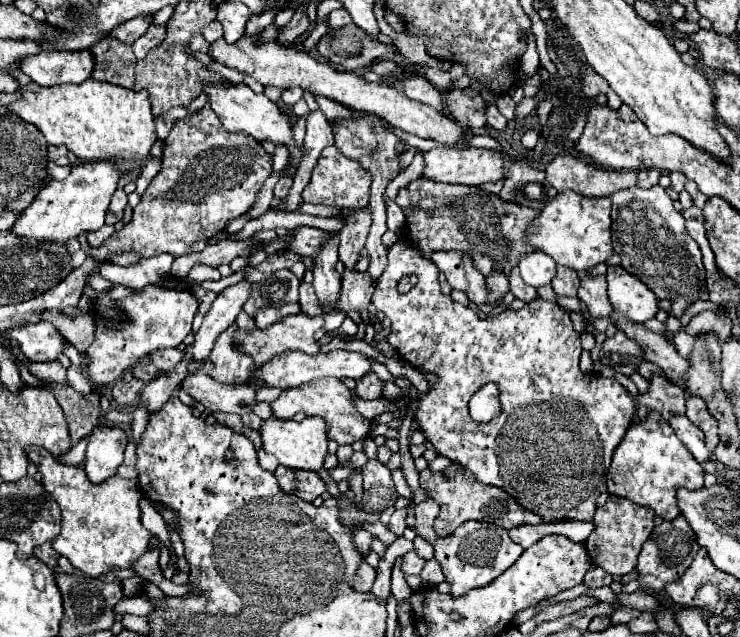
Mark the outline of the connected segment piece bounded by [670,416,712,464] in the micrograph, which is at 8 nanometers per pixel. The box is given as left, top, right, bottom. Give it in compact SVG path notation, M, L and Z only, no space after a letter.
M676 416L670 420L670 426L674 434L680 438L680 442L692 452L692 456L702 464L708 462L712 452L708 452L704 444L704 434L700 434L700 428L696 428L686 416Z

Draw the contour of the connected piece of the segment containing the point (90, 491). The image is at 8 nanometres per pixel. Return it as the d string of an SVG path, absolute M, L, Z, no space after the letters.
M30 446L28 458L36 462L42 472L42 482L48 494L60 504L62 532L52 542L60 556L66 556L74 568L86 576L102 576L114 570L134 568L136 560L148 552L152 534L140 522L140 498L142 490L138 480L124 480L120 476L108 478L100 486L92 484L80 466L64 466L48 450Z

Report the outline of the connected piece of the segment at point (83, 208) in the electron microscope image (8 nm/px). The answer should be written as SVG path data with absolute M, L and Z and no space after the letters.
M94 162L72 166L72 172L66 180L52 180L40 194L36 202L22 212L22 216L10 228L12 234L34 238L38 242L62 242L78 238L84 232L94 232L104 226L104 216L110 204L110 198L118 184L118 168L114 162Z

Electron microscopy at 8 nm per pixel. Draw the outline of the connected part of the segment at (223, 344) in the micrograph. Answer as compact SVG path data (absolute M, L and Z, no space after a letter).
M234 322L228 330L224 330L218 340L214 342L214 348L210 352L212 362L216 368L212 370L212 378L218 378L218 382L228 384L246 384L248 382L248 368L254 366L254 358L238 348L234 342L234 332L238 330L238 324Z

